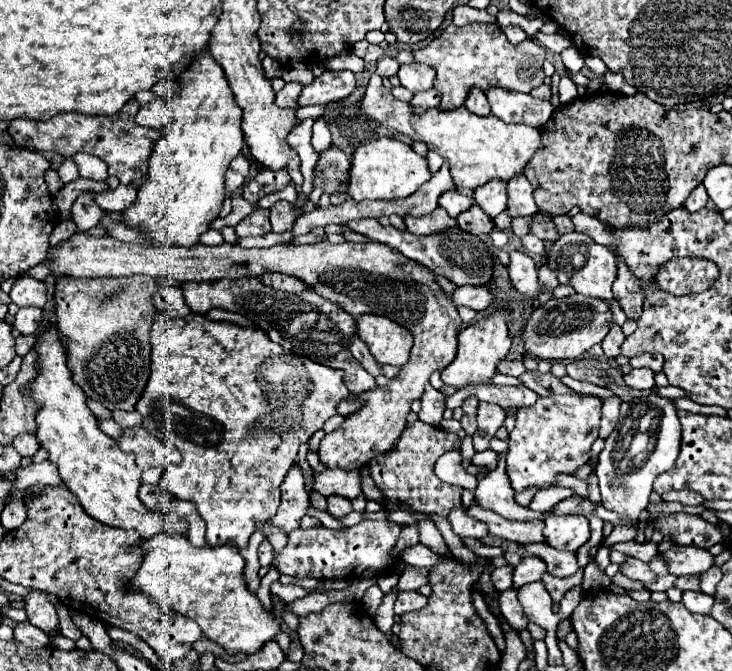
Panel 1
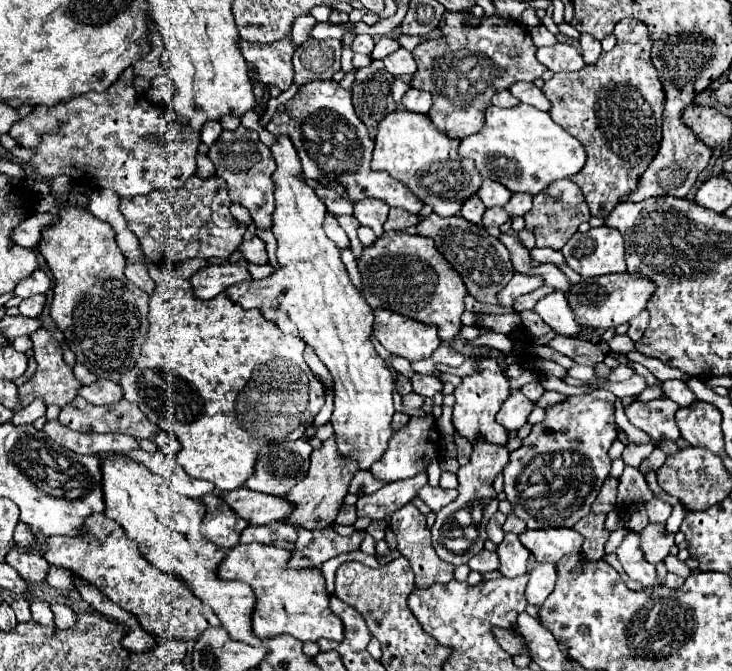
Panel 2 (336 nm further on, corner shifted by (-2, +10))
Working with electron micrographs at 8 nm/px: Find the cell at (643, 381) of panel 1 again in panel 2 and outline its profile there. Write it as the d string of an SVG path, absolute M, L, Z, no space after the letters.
M664 380L662 390L670 400L678 402L680 406L690 406L696 400L696 396L688 390L688 386L682 380Z

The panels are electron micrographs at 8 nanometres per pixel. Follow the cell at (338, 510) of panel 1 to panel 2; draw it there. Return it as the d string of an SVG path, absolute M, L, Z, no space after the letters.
M342 506L342 510L338 512L338 516L336 516L336 524L354 524L356 522L356 508L354 506Z

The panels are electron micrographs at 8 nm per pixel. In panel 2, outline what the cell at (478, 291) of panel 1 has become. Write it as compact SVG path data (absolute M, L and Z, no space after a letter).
M514 274L512 280L498 292L498 304L504 308L510 308L514 304L514 300L522 294L534 292L536 288L540 288L544 282L538 276L524 276L524 274Z

